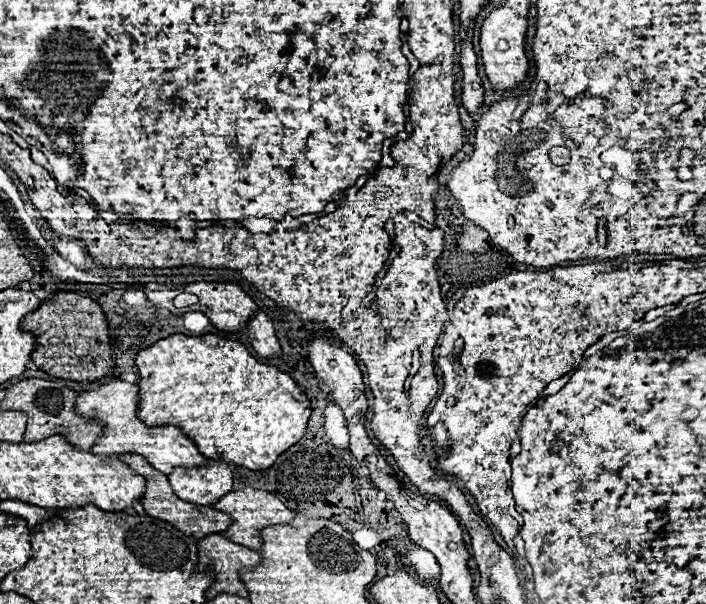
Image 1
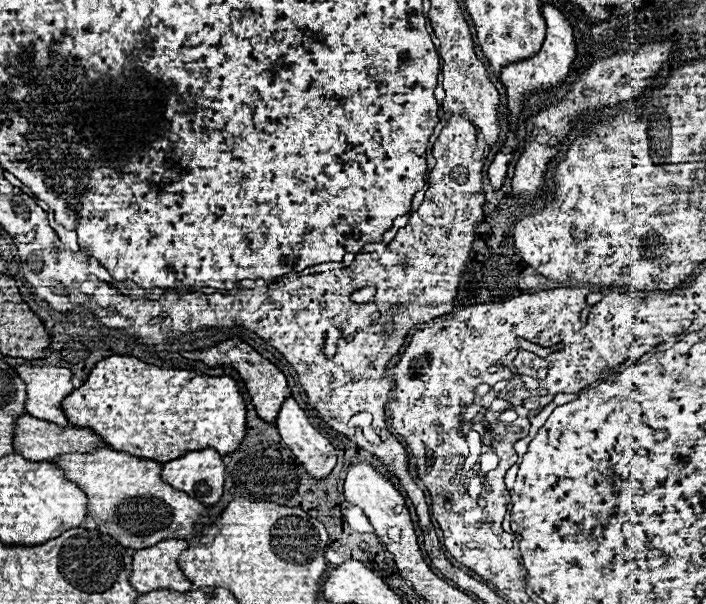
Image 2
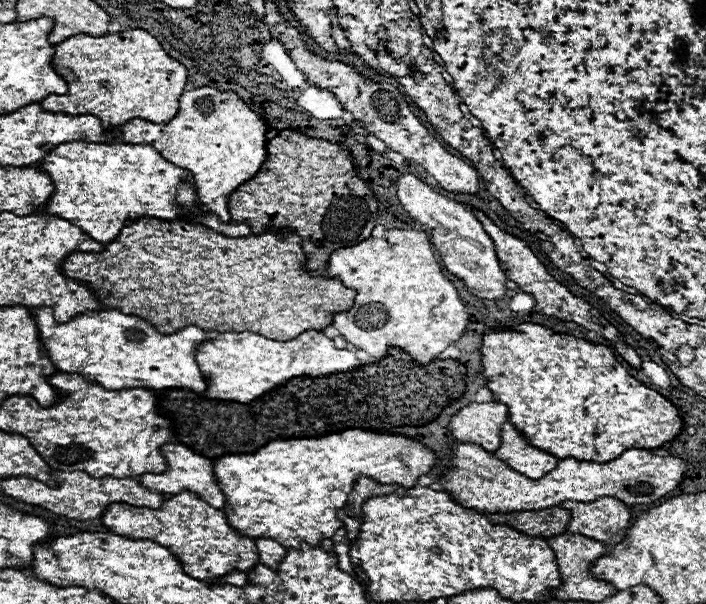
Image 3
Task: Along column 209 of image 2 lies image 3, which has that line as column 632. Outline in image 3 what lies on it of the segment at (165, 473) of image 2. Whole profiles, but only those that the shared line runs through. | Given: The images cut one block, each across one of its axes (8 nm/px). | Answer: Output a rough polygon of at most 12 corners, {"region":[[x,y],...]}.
{"region":[[456,442],[440,484],[480,514],[604,496],[650,504],[686,478],[680,456],[632,448],[562,458],[530,480]]}

